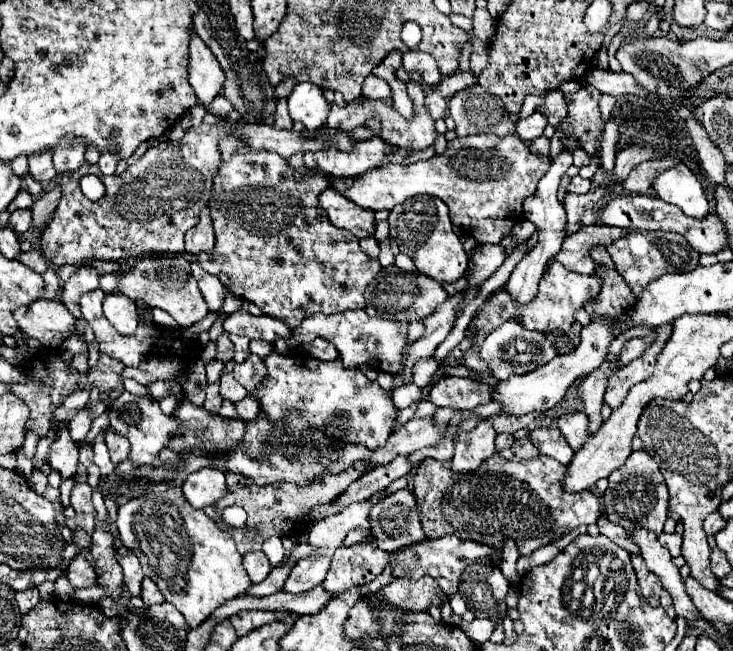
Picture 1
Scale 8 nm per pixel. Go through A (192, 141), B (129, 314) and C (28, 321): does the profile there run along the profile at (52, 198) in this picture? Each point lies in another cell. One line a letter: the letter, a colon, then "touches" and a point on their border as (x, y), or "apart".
A: touches (55, 208)
B: apart
C: apart

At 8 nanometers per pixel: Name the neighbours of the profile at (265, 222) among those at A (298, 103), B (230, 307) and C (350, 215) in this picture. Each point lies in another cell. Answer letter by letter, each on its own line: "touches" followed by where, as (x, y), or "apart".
A: apart
B: touches (233, 292)
C: touches (330, 219)

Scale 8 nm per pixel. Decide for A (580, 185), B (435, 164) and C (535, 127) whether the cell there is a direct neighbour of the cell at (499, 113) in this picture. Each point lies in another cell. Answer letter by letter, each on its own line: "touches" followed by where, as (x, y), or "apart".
A: apart
B: touches (487, 133)
C: touches (514, 125)

